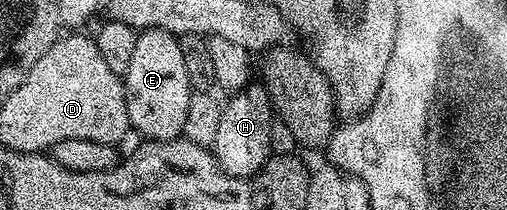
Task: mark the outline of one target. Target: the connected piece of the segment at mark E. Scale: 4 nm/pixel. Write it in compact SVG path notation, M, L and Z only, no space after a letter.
M160 27L141 30L136 36L134 58L130 60L130 69L122 78L128 122L141 132L145 140L175 139L183 132L186 125L186 109L190 109L190 97L194 89L186 77L186 61L182 61L182 49L177 36L171 31L163 31Z

